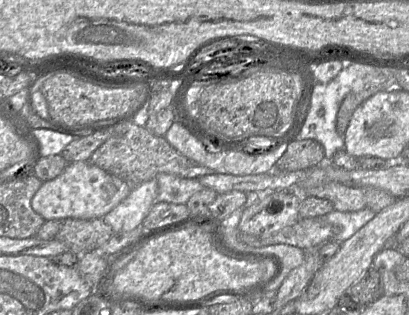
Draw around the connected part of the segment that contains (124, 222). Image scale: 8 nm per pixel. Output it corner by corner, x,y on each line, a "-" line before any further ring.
156,178
133,185
129,195
103,218
113,233
130,232
142,225
151,207
156,203

